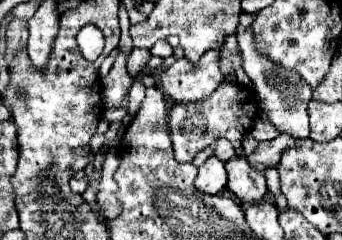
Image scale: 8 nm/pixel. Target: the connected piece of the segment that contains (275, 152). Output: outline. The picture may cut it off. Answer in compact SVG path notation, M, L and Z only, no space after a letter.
M282 133L280 137L272 139L272 141L262 141L258 143L258 147L254 149L252 155L248 155L248 163L256 169L256 171L264 171L268 167L276 167L280 163L280 155L284 149L296 145L296 139Z

